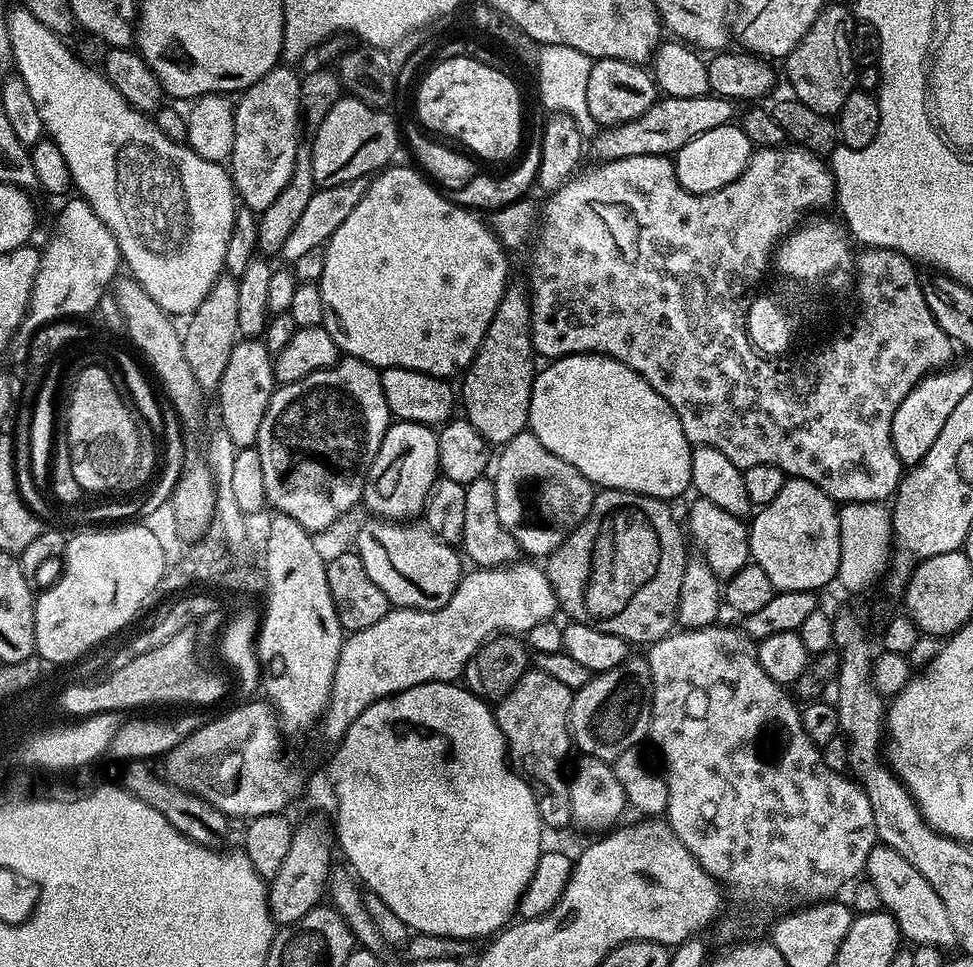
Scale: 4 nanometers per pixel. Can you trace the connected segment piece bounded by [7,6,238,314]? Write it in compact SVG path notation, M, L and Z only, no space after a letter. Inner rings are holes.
M12 6L7 9L7 13L15 71L22 78L22 82L26 82L26 90L30 90L30 98L34 98L34 106L38 106L38 114L42 114L45 133L56 143L58 150L62 150L62 154L66 158L66 166L72 175L75 191L80 191L77 193L87 200L90 207L98 214L98 218L102 218L102 222L112 232L112 237L116 239L116 245L120 247L123 263L126 268L128 264L129 270L132 271L129 272L131 279L140 283L146 290L146 294L150 294L150 298L154 298L154 302L158 302L160 309L169 314L193 313L225 271L226 242L230 242L230 230L234 226L234 214L238 207L238 197L229 169L223 163L200 158L192 148L184 144L170 142L170 138L166 138L166 134L162 134L162 130L158 130L158 126L145 113L129 106L126 98L122 98L122 94L118 94L118 90L109 82L107 76L99 71L96 73L82 64L75 54L60 41L63 39L46 26L42 26L42 22L38 22L38 18L34 18L34 14L30 14L30 10Z

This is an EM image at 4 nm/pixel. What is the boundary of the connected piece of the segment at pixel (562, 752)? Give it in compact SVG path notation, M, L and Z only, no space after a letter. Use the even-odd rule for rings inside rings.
M529 670L519 682L508 691L495 705L494 715L496 724L502 730L507 755L510 757L510 764L521 777L540 784L552 784L560 776L560 767L568 756L570 749L570 725L568 715L572 709L573 689L562 686L550 674L539 670Z

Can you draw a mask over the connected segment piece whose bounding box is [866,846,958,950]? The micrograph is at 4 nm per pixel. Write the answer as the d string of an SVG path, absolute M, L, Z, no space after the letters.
M874 846L868 854L866 876L874 882L881 905L891 912L905 941L913 940L908 942L941 950L957 947L956 931L950 922L950 914L946 914L942 898L934 886L930 886L930 882L926 882L926 878L918 874L918 870L914 870L906 858L902 858L902 854L887 846Z

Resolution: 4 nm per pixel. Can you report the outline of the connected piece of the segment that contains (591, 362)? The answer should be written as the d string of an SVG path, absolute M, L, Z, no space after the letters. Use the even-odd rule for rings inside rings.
M573 354L553 359L549 368L541 367L536 373L536 381L532 384L532 397L528 411L528 428L550 450L550 454L558 454L562 462L570 462L574 470L578 470L592 485L605 488L619 488L622 492L636 492L639 496L656 496L665 502L671 501L671 496L680 496L684 491L689 491L692 482L690 458L693 445L688 443L686 434L682 430L682 422L678 414L660 395L647 384L637 372L630 370L622 362L612 360L609 356L599 354Z

